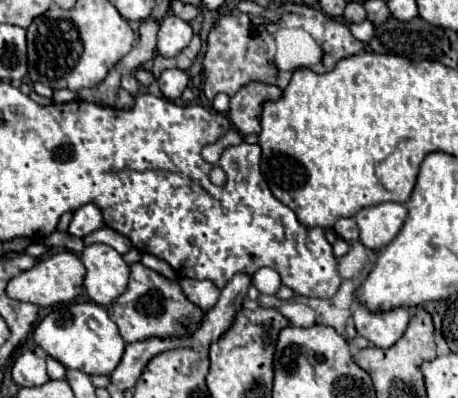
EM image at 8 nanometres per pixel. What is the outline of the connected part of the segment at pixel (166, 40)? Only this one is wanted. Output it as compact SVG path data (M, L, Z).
M167 16L163 18L157 34L157 52L159 56L173 58L191 42L191 38L193 38L193 30L185 20L177 16Z

